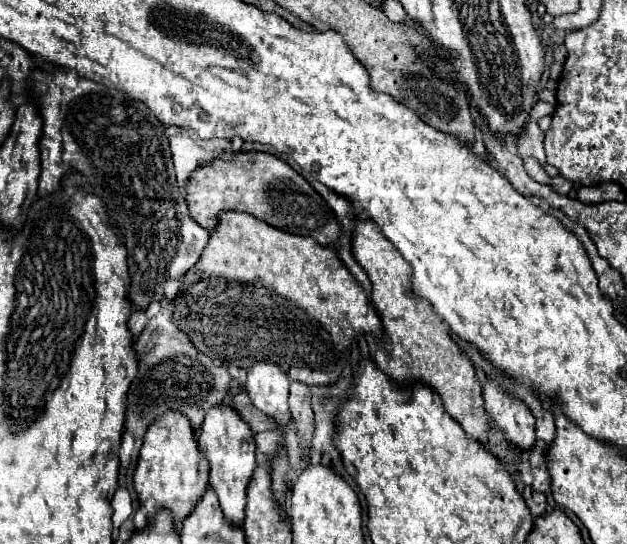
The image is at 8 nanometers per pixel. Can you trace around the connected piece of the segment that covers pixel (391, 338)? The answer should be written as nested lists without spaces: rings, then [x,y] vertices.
[[[362,217],[354,219],[352,255],[372,281],[370,301],[382,317],[382,335],[366,335],[374,363],[402,385],[408,381],[430,385],[440,395],[444,409],[464,427],[464,431],[488,445],[486,431],[490,429],[490,421],[484,411],[482,389],[476,383],[476,371],[460,347],[450,339],[448,327],[436,317],[432,305],[412,293],[410,265],[406,265],[378,225],[374,225],[374,221],[364,221]]]

